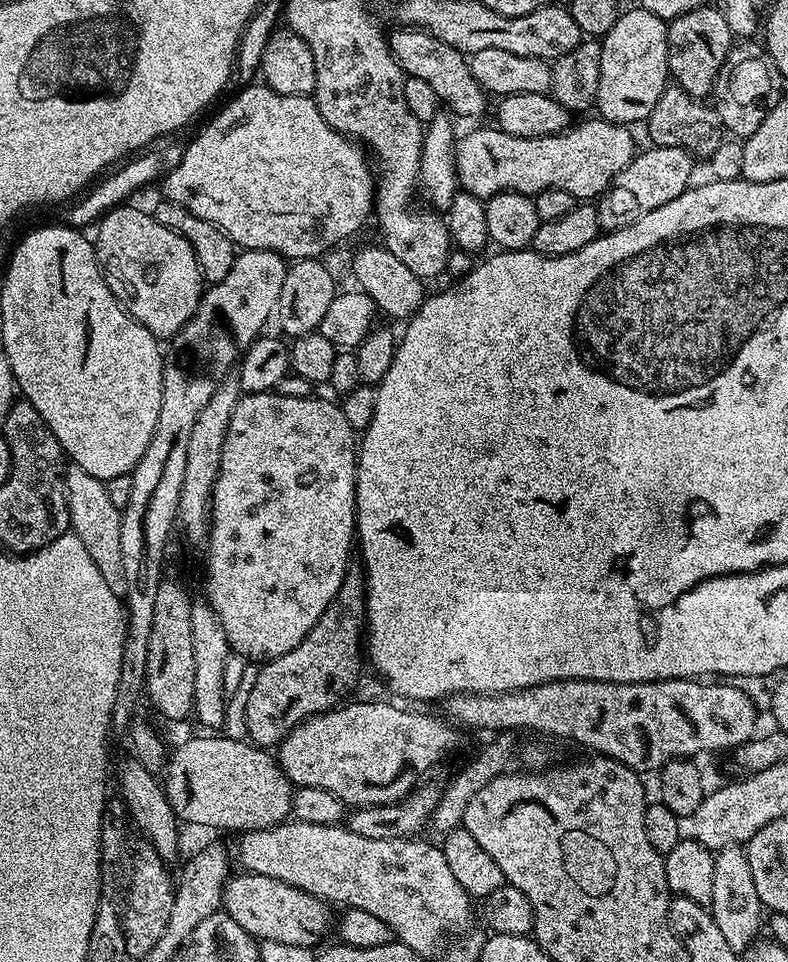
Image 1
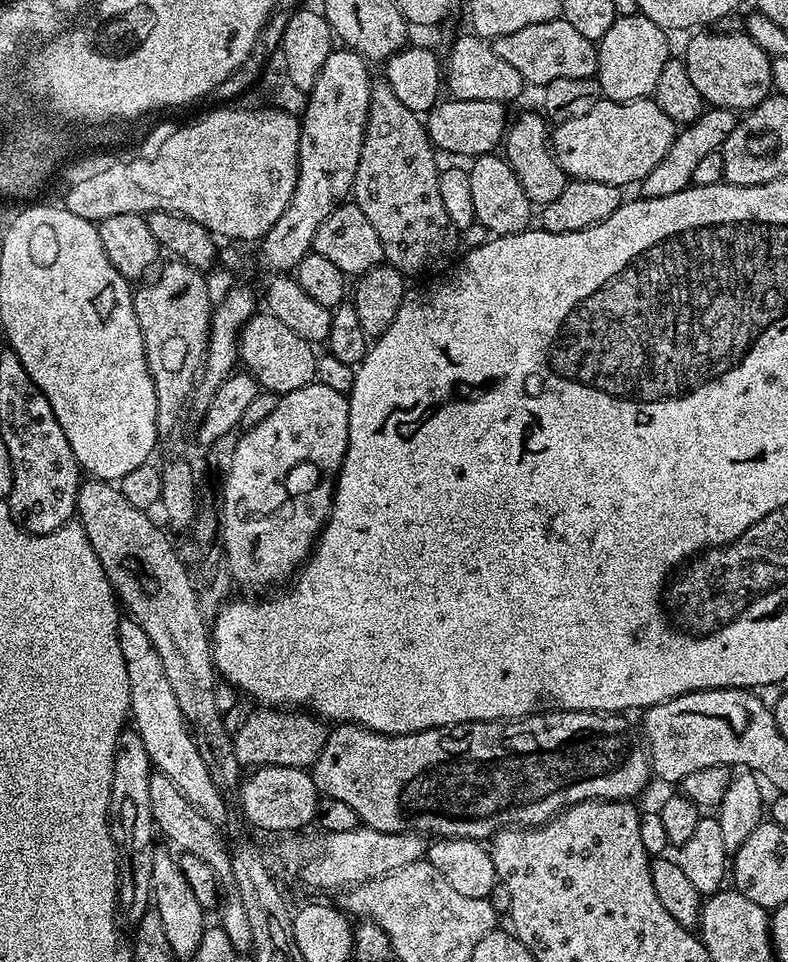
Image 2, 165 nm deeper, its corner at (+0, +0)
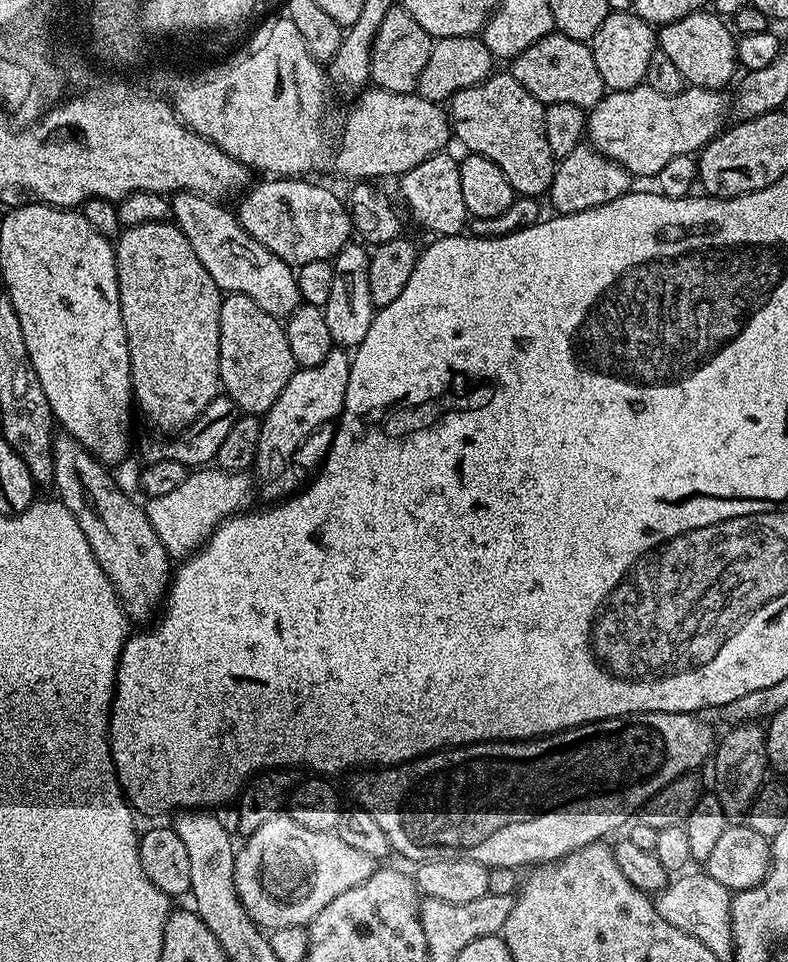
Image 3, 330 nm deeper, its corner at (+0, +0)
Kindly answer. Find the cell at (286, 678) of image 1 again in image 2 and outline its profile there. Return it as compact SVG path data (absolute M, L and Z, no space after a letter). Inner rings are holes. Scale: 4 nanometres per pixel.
M260 706L255 709L240 724L240 729L235 729L234 754L238 754L238 762L241 769L255 770L266 766L290 766L291 768L311 769L316 759L322 754L326 746L326 738L330 731L329 725L325 721L311 714L297 714L292 710L277 710L267 706Z

